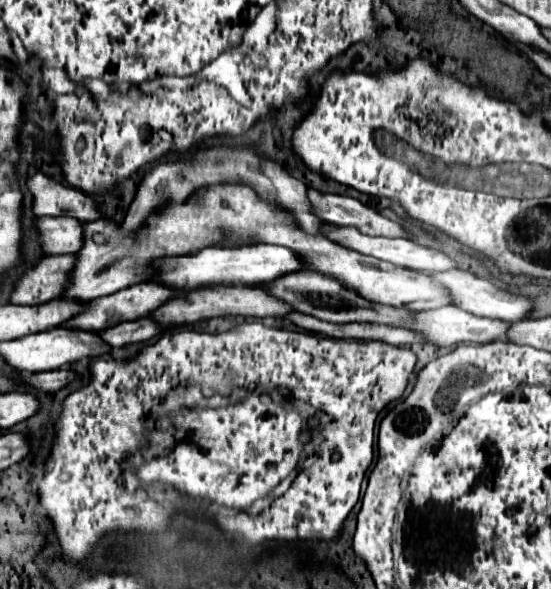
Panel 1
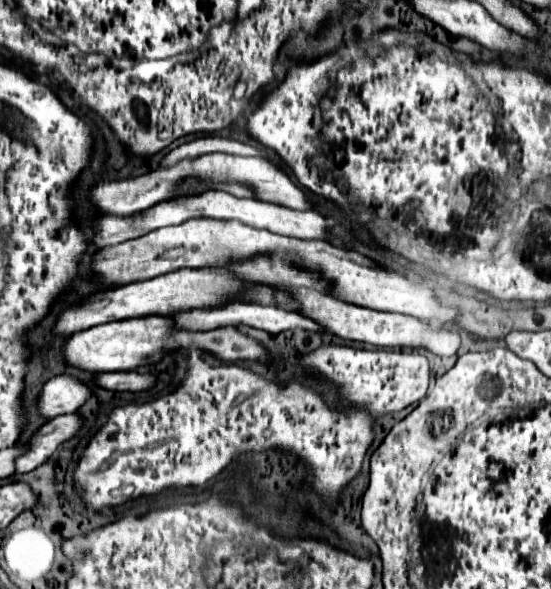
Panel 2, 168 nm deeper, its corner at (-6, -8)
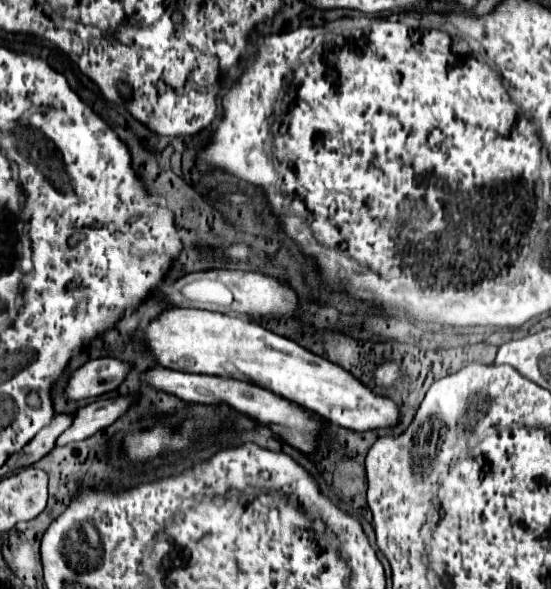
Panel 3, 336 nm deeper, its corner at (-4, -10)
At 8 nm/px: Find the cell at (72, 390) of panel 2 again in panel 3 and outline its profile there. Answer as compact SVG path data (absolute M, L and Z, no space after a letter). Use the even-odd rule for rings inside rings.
M110 357L92 359L70 375L64 387L64 399L82 401L114 391L124 381L128 369L130 365L118 359L110 359Z

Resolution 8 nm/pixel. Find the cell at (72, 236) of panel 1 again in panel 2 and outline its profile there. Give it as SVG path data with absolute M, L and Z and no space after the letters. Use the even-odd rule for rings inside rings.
M206 191L202 195L192 195L192 197L180 197L174 201L162 201L156 203L148 209L142 209L138 213L132 213L128 217L118 217L118 215L104 215L98 221L96 235L94 235L94 245L98 249L118 245L136 237L142 237L154 229L168 227L168 225L180 225L188 219L194 217L210 217L210 219L238 219L244 225L250 225L254 229L266 229L270 233L278 235L288 235L288 237L298 237L298 239L326 239L326 221L316 213L316 211L298 211L290 209L284 205L276 203L266 203L258 199L240 199L234 197L226 191Z

